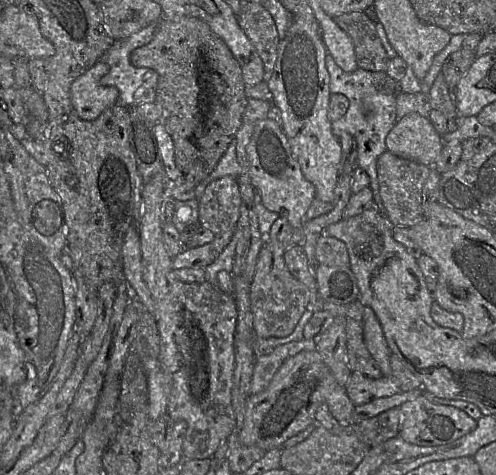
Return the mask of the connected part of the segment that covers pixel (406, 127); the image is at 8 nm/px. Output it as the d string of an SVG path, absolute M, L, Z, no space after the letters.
M416 112L398 119L386 137L387 150L396 156L433 167L444 142L429 118Z

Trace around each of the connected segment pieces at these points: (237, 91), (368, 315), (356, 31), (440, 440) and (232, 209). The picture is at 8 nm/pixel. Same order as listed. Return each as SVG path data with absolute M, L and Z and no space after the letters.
M191 16L161 18L152 39L130 53L130 63L138 68L151 68L157 72L154 102L161 108L162 123L173 140L175 164L186 182L195 185L201 183L214 171L242 124L248 98L239 63L225 42L206 22Z
M369 306L364 307L363 337L367 349L379 365L383 375L390 375L390 357L392 352L385 339L379 319Z
M364 11L344 13L333 19L351 37L358 68L386 72L390 58L376 32L374 21Z
M424 394L414 400L406 401L399 407L401 420L399 436L408 443L418 446L447 445L472 432L477 427L477 420L464 411L453 407L435 404Z
M237 178L213 180L199 199L199 224L219 235L234 231L239 219L241 195Z

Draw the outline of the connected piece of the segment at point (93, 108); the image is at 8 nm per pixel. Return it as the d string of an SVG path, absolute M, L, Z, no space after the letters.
M100 59L72 83L71 102L76 114L82 120L95 120L108 107L118 103L118 89L100 84L100 79L108 71L108 64Z

